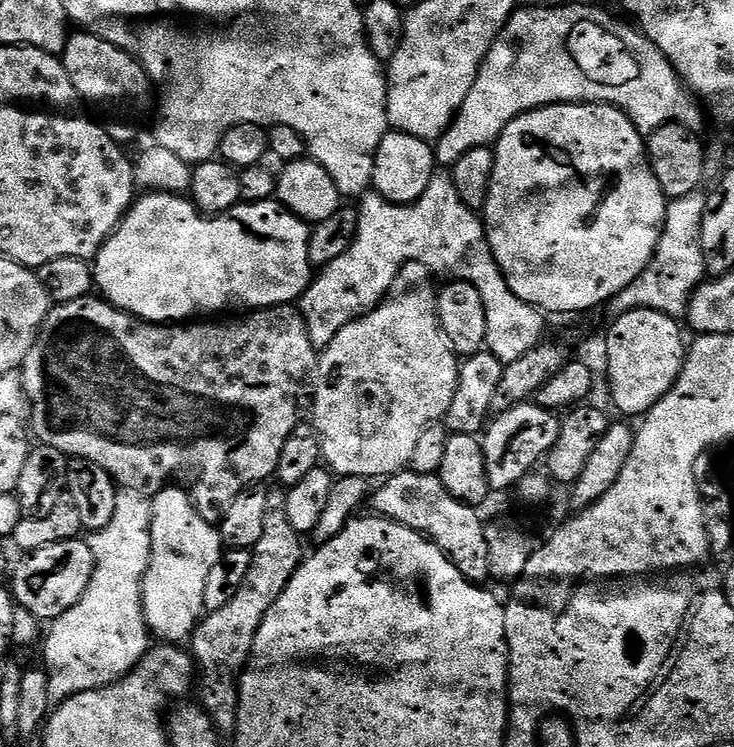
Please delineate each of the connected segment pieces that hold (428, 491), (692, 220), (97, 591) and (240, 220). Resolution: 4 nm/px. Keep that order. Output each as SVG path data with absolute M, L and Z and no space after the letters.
M411 470L397 472L396 475L387 477L380 489L373 491L370 496L370 508L375 515L384 517L385 520L393 520L402 526L406 526L415 532L421 532L427 540L438 545L448 559L458 566L458 570L464 577L474 584L483 585L490 577L490 554L488 553L488 543L484 533L485 521L480 521L480 516L475 507L470 504L463 504L446 486L442 486L439 475L427 476L418 474Z
M700 192L669 203L668 217L656 247L656 256L648 263L648 269L643 276L626 286L626 290L622 290L616 297L614 307L617 313L629 312L635 308L658 310L662 314L677 318L687 313L696 289L706 279L704 251L700 245L705 205L705 197Z
M124 490L110 526L87 537L94 554L92 581L73 608L51 621L52 629L44 646L42 664L48 674L48 697L53 705L59 706L71 696L95 688L117 684L150 651L150 633L144 618L144 575L152 549L151 521L149 497Z
M148 192L147 194L141 195L139 199L133 203L129 213L120 221L116 231L113 232L112 236L106 241L105 244L100 248L99 254L94 257L94 284L98 289L99 295L103 299L107 300L108 303L113 304L114 307L120 308L123 312L129 312L130 315L136 317L138 320L146 320L150 324L167 324L169 326L179 325L181 322L192 322L197 318L212 318L215 312L224 312L220 314L228 314L231 308L240 308L236 310L259 310L261 308L279 308L281 306L291 305L293 302L299 301L300 297L304 295L304 292L308 288L308 285L312 283L314 279L314 269L310 262L310 238L312 237L312 228L305 224L303 220L300 220L295 216L294 213L288 211L279 200L273 198L271 200L263 200L257 204L245 204L243 202L236 205L235 208L225 212L223 214L216 214L209 218L205 213L201 212L195 204L192 203L191 199L185 198L184 196L174 196L170 192Z

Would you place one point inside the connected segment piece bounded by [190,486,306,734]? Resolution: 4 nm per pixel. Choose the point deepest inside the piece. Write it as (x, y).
(222, 644)

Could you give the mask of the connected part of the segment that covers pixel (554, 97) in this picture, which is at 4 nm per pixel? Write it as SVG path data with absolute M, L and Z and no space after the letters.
M564 4L561 8L517 7L480 64L473 89L466 95L452 124L435 141L437 165L454 165L468 150L495 145L502 130L506 130L514 118L523 112L549 108L552 104L612 104L632 119L645 138L667 124L696 128L700 112L702 116L697 97L688 91L688 85L681 80L662 50L629 24L615 20L600 8L587 8L584 4Z

